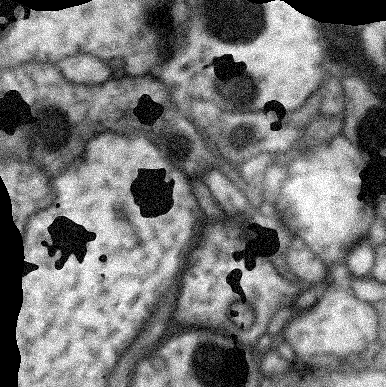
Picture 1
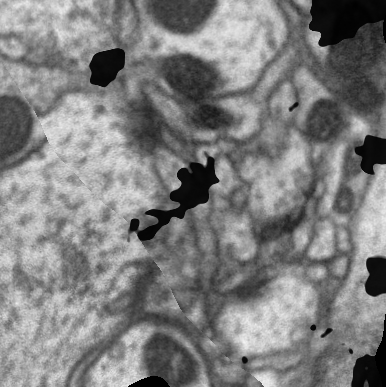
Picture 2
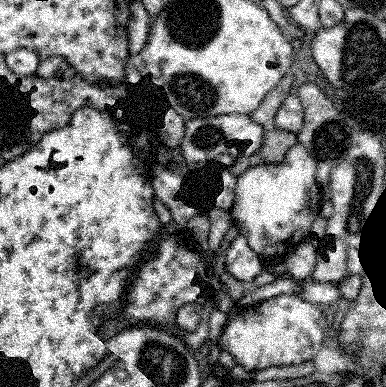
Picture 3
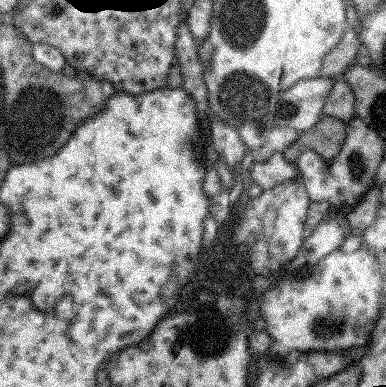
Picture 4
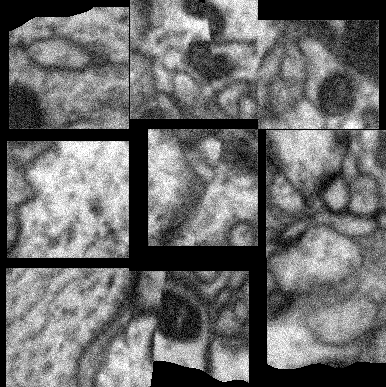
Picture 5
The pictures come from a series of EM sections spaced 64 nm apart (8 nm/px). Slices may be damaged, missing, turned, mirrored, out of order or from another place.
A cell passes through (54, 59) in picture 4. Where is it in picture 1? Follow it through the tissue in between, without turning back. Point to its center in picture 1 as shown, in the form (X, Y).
(84, 69)

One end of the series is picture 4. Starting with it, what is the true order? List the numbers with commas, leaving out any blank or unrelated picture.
4, 2, 3, 5, 1

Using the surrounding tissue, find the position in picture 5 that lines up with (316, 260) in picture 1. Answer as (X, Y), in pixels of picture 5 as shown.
(297, 195)

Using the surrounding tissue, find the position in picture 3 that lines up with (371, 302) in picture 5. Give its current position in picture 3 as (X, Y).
(331, 379)

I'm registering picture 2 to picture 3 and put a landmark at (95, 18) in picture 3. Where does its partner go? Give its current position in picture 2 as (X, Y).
(84, 5)

